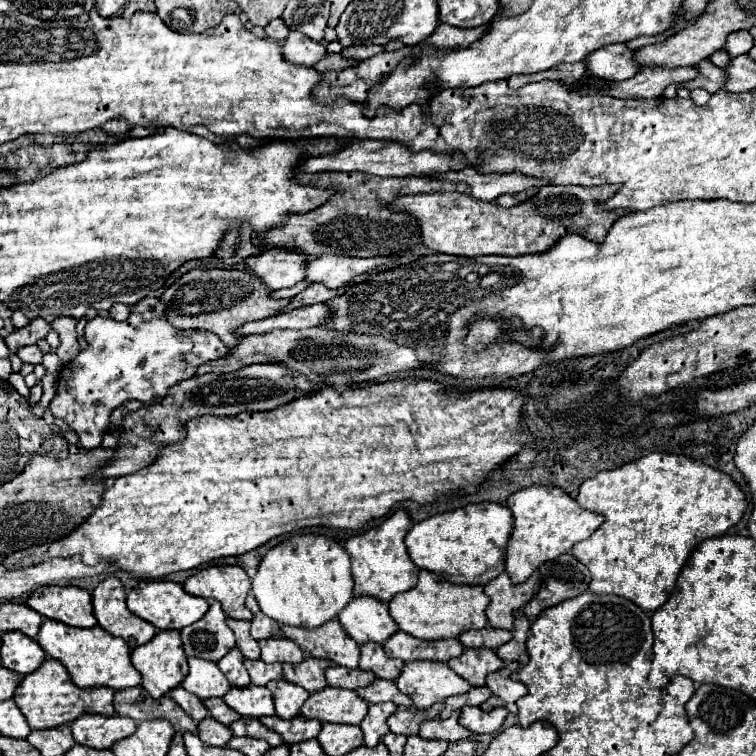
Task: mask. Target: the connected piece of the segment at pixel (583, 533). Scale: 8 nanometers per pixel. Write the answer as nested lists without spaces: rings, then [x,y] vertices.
[[[530,486],[514,492],[506,506],[514,516],[512,534],[506,548],[506,574],[512,582],[526,582],[544,562],[572,550],[576,542],[586,540],[604,522],[604,516],[580,508],[566,492],[556,486]]]

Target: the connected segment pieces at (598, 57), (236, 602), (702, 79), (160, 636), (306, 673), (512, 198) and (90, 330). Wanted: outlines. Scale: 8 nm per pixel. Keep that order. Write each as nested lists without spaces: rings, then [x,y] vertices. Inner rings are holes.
[[[608,44],[598,52],[592,52],[584,64],[590,74],[602,80],[622,82],[638,72],[638,64],[632,60],[632,50],[628,50],[624,44]]]
[[[208,566],[190,576],[184,582],[184,590],[192,596],[218,600],[230,618],[252,620],[252,612],[244,606],[250,592],[250,578],[240,566],[226,566],[226,572],[216,566]]]
[[[702,60],[702,62],[698,64],[698,70],[700,70],[700,76],[698,76],[696,80],[692,80],[692,82],[684,82],[684,84],[682,84],[684,88],[688,88],[688,90],[704,88],[704,90],[708,90],[710,94],[714,94],[714,92],[718,92],[718,90],[724,88],[724,84],[726,84],[726,80],[728,80],[728,74],[726,74],[724,68],[718,68],[718,66],[714,66],[712,62]]]
[[[158,630],[148,644],[136,646],[132,650],[132,664],[136,666],[136,670],[142,676],[144,690],[148,690],[148,694],[152,698],[162,698],[172,688],[180,686],[180,682],[184,680],[184,676],[188,672],[186,654],[184,654],[184,648],[180,642],[180,632],[178,630]]]
[[[306,658],[300,664],[284,664],[284,680],[302,686],[308,692],[316,692],[326,686],[324,670],[332,664],[334,662],[320,660],[320,658]]]
[[[528,188],[528,190],[524,190],[524,192],[520,192],[520,194],[504,194],[504,196],[500,196],[496,202],[498,202],[500,206],[510,208],[510,206],[516,206],[516,204],[528,200],[528,198],[534,196],[536,192],[538,192],[538,188]]]
[[[142,298],[130,306],[130,316],[124,322],[116,322],[110,316],[96,316],[86,322],[84,338],[88,340],[88,348],[64,366],[56,396],[50,402],[52,414],[70,424],[82,448],[92,450],[100,446],[102,434],[110,426],[110,412],[120,404],[128,400],[156,404],[166,396],[168,386],[192,378],[200,364],[230,352],[212,332],[178,330],[168,324],[164,308],[164,302],[158,298]]]

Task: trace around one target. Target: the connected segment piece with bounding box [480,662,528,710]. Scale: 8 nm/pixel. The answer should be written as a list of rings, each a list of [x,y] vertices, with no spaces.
[[[518,662],[506,664],[506,666],[500,670],[500,672],[506,672],[506,676],[502,676],[502,674],[496,672],[496,674],[492,674],[492,676],[486,678],[486,686],[490,688],[492,696],[480,706],[482,710],[492,710],[492,708],[496,708],[496,706],[506,706],[506,704],[510,704],[510,702],[516,702],[518,698],[522,698],[522,696],[528,692],[522,682],[508,678],[514,670],[518,670],[518,666],[520,666]]]

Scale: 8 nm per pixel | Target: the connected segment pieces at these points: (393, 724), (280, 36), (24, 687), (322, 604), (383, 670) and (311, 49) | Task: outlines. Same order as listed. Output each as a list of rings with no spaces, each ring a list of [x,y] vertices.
[[[396,708],[396,712],[388,718],[388,726],[394,734],[417,735],[420,724],[428,720],[434,710],[418,710],[418,708]]]
[[[276,18],[276,20],[272,20],[266,28],[266,34],[268,34],[268,38],[272,38],[272,40],[276,40],[276,42],[282,42],[286,36],[288,36],[288,26],[284,24],[284,20],[282,18]]]
[[[48,658],[36,672],[28,674],[20,686],[14,692],[14,702],[20,708],[20,712],[26,716],[28,724],[32,730],[46,730],[46,728],[56,728],[62,724],[74,722],[82,714],[104,714],[112,716],[114,714],[114,690],[100,686],[100,688],[78,688],[72,680],[64,664],[60,664],[54,658]]]
[[[296,534],[282,540],[266,552],[256,576],[252,578],[252,594],[260,610],[278,624],[318,628],[338,616],[352,600],[352,572],[348,552],[334,540],[320,534]]]
[[[366,642],[360,650],[362,650],[362,656],[360,656],[362,670],[370,670],[378,678],[386,678],[386,680],[396,680],[398,674],[402,672],[404,662],[398,658],[388,658],[382,644]]]
[[[290,32],[290,36],[282,44],[282,52],[288,62],[302,66],[314,66],[328,54],[324,44],[308,40],[308,36],[300,32]]]

